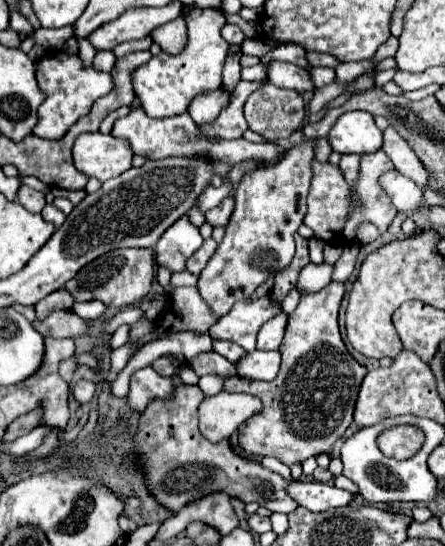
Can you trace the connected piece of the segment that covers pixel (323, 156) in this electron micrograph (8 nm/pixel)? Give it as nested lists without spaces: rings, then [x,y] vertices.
[[[319,138],[319,142],[317,142],[317,152],[315,152],[315,158],[319,160],[321,163],[329,162],[329,154],[331,154],[333,150],[331,150],[331,146],[329,146],[329,142],[325,140],[325,138]]]

